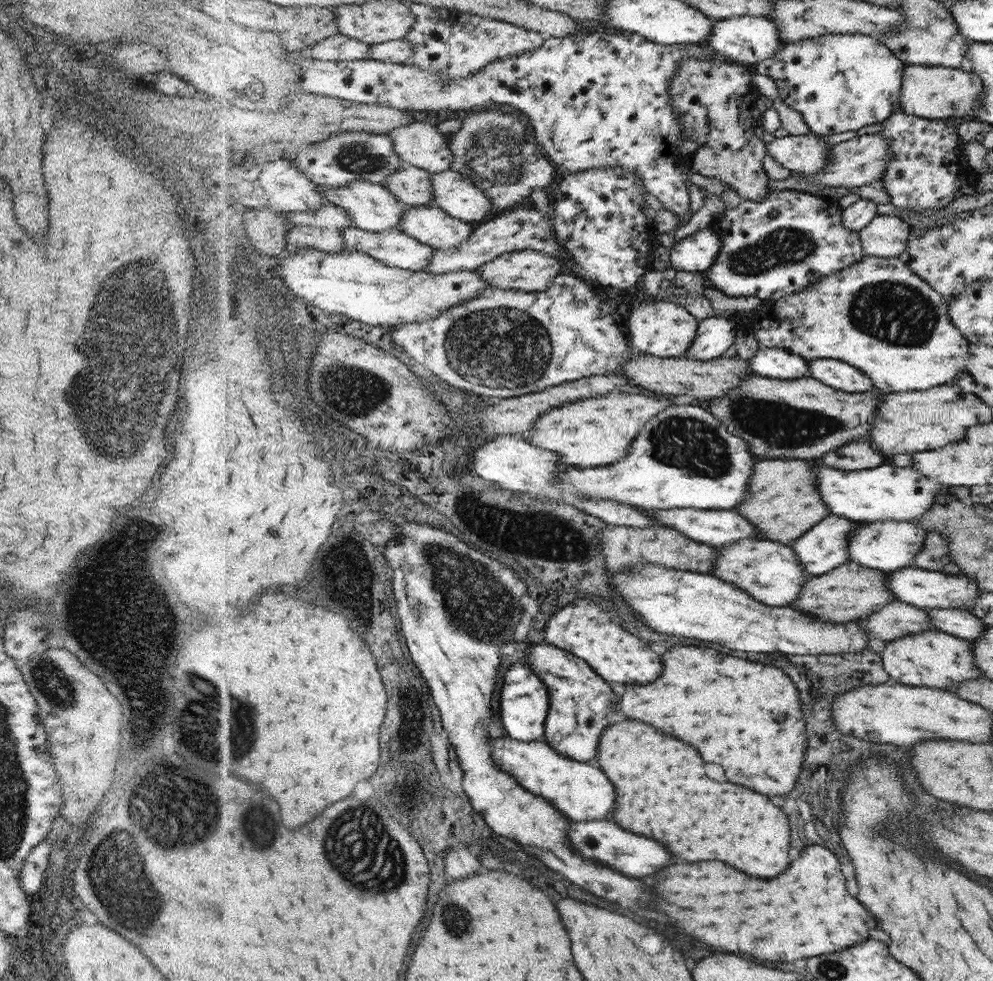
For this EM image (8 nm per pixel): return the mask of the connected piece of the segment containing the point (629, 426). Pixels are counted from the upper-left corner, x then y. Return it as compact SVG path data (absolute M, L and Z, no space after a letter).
M608 392L596 397L562 403L536 419L527 442L536 448L556 452L570 467L599 467L624 459L636 435L654 416L672 405L670 397Z

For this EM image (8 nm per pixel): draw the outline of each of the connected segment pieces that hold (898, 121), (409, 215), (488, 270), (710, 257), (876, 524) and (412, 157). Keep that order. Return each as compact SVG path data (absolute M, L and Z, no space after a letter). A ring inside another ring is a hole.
M900 108L891 118L882 122L882 130L878 133L892 142L892 162L888 163L888 170L884 171L883 178L878 182L890 196L890 204L894 204L898 210L910 208L927 215L934 208L946 208L956 198L963 184L975 184L977 177L968 182L966 180L966 171L973 168L958 144L961 138L958 138L956 126L962 124L962 119L960 115L946 119L925 119L909 115Z
M434 205L406 211L401 230L435 249L454 249L468 241L476 224L454 218Z
M528 249L524 251L512 251L512 254L500 255L500 257L484 263L484 266L478 267L476 272L480 272L480 276L492 288L507 290L509 292L528 293L546 289L552 283L552 279L556 278L556 275L562 272L561 270L562 266L558 258Z
M706 228L682 238L670 250L670 262L676 271L702 273L712 267L723 250L723 238Z
M896 520L858 521L856 532L852 535L850 561L870 569L891 573L900 568L910 568L927 542L924 528L918 528L914 522Z
M416 121L410 125L394 129L390 134L396 142L396 152L402 156L406 165L414 165L432 173L446 172L454 165L454 150L450 148L450 136L439 132L434 124Z

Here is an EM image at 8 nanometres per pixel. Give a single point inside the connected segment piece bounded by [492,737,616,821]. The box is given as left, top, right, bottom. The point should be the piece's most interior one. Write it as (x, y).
(580, 791)

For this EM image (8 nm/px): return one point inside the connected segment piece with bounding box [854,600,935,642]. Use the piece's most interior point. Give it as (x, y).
(896, 620)

